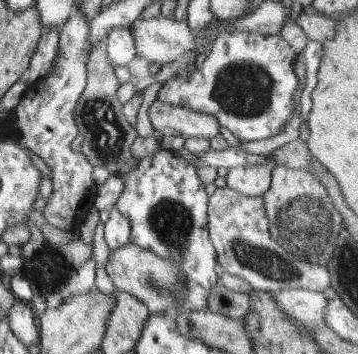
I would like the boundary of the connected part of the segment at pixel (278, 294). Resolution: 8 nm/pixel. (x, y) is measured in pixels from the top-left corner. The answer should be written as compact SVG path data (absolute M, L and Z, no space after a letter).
M288 288L272 290L271 293L276 305L286 313L287 317L304 324L326 326L324 314L326 314L328 299L322 292Z

